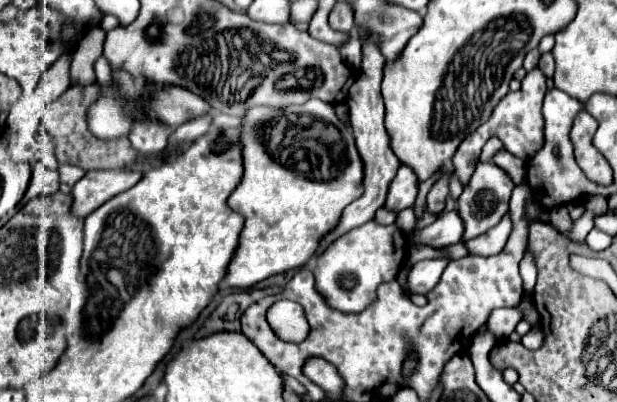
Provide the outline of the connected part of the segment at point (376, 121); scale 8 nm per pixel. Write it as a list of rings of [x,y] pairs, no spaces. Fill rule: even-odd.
[[[358,29],[358,37],[362,41],[362,63],[360,63],[360,73],[356,75],[356,81],[354,81],[354,85],[350,89],[348,107],[350,107],[350,127],[354,131],[356,147],[358,147],[360,157],[364,161],[364,193],[362,193],[360,199],[352,201],[344,209],[338,227],[328,237],[322,239],[320,249],[324,249],[328,245],[328,241],[344,235],[346,231],[350,231],[350,229],[354,229],[358,225],[364,225],[370,219],[374,219],[376,209],[380,209],[384,205],[390,181],[394,179],[396,169],[400,167],[400,161],[392,153],[390,137],[388,137],[388,131],[384,127],[384,101],[382,101],[382,95],[380,95],[380,83],[382,83],[382,77],[384,77],[386,59],[380,53],[378,45],[368,41],[368,33],[364,33],[364,29]]]

